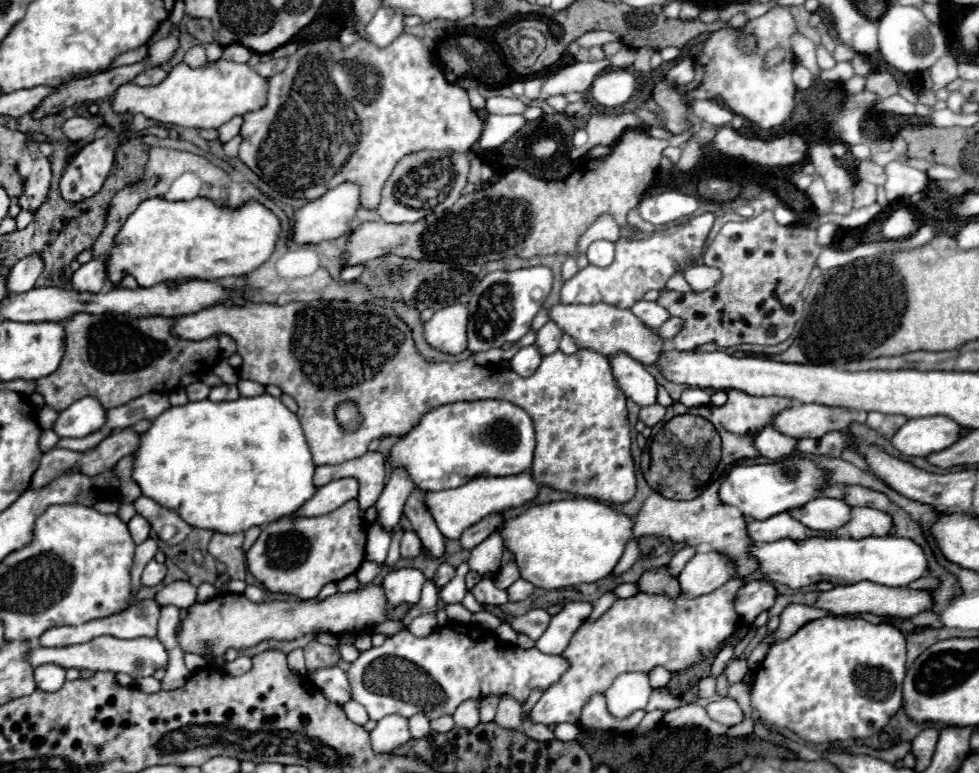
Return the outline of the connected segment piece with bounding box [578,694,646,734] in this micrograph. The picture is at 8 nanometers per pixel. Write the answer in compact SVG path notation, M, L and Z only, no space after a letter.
M594 694L584 704L580 718L578 718L578 726L586 728L586 730L606 730L606 732L624 734L624 732L630 732L634 726L638 726L640 720L644 718L644 714L646 714L644 710L638 710L638 712L632 712L630 716L618 720L616 716L610 716L604 694Z

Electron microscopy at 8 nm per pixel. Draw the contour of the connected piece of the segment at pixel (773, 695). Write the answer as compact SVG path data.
M824 616L824 618L818 618L818 620L812 620L812 622L804 624L786 642L772 644L772 648L766 654L766 658L754 670L754 682L750 686L750 706L752 706L752 710L756 710L762 716L762 722L766 722L768 726L778 728L778 730L790 730L800 740L810 742L810 744L834 744L834 742L844 742L844 740L868 738L872 734L878 734L888 724L888 720L900 710L900 706L902 706L904 672L906 672L906 638L896 626L892 626L892 624L872 624L872 622L866 622L864 618Z

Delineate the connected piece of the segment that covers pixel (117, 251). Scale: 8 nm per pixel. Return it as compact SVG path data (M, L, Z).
M164 198L144 200L124 222L114 236L112 252L106 256L106 280L110 286L120 286L126 276L132 276L138 286L150 288L156 284L182 284L182 280L220 280L228 276L244 276L264 264L280 232L280 220L260 202L250 200L242 208L230 210L212 204L208 198L194 198L188 202L168 202Z

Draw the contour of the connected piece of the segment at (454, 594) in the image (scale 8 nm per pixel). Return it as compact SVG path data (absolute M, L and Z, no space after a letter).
M464 562L456 568L456 576L442 588L440 596L442 596L442 602L444 604L452 604L452 602L462 602L462 598L466 596L466 574L470 572L469 565Z

